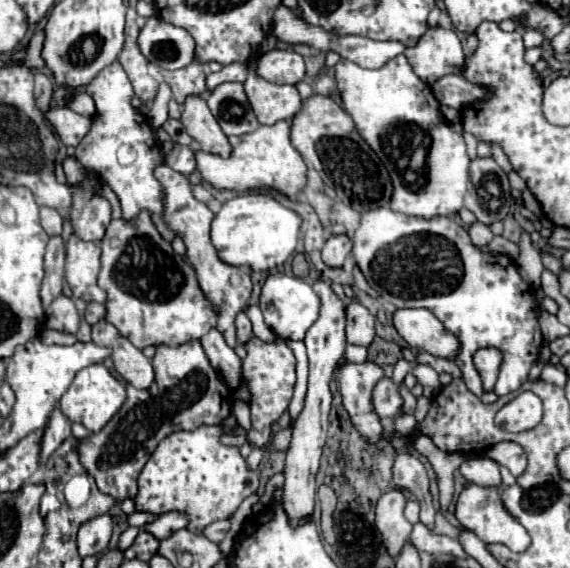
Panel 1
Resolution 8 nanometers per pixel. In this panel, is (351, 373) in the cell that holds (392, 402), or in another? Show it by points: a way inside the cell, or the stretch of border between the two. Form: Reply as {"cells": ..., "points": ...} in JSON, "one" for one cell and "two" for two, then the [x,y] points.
{"cells":"two","points":[[381,418],[375,411],[372,392],[375,385],[384,377]]}

